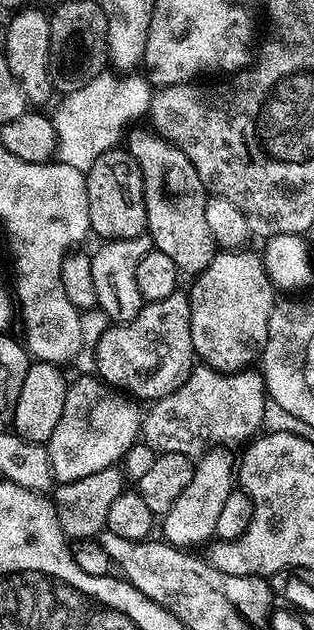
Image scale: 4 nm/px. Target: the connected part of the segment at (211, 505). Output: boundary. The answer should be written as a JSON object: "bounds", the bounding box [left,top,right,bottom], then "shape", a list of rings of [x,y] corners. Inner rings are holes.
{"bounds":[162,447,235,548],"shape":[[[210,447],[196,461],[189,484],[184,488],[179,499],[162,517],[164,541],[178,548],[191,548],[205,540],[210,541],[215,536],[216,521],[224,501],[235,488],[233,482],[233,458],[226,447]]]}

